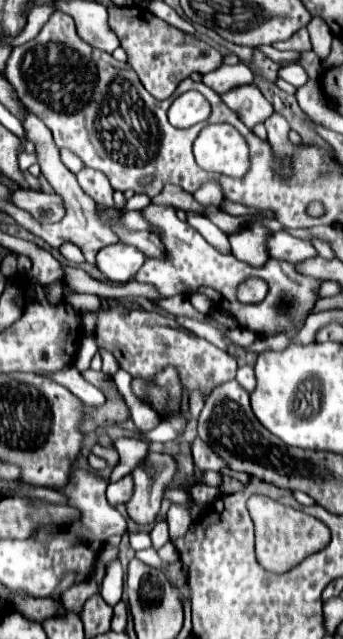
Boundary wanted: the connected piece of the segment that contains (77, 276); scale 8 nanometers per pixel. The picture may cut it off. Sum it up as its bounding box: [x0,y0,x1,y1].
[64,267,118,297]

